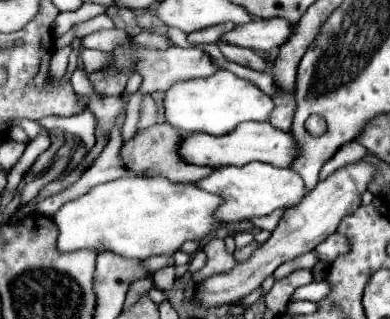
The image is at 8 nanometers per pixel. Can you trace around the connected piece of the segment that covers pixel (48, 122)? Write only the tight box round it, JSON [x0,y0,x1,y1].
[38,108,96,150]

